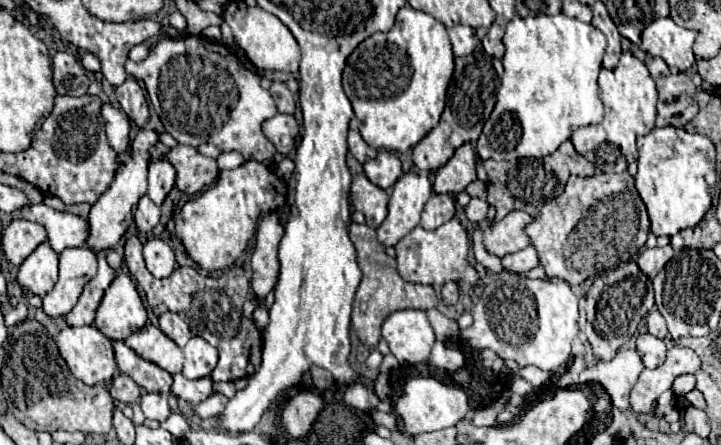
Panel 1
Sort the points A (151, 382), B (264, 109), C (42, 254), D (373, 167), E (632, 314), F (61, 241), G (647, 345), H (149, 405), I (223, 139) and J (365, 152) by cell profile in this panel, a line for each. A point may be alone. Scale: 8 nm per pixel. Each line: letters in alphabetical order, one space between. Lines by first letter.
A
B I
C
D
E
F
G
H
J

